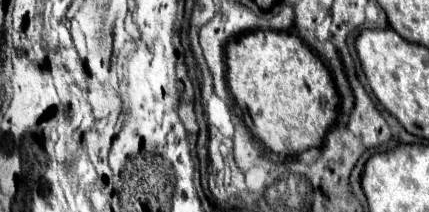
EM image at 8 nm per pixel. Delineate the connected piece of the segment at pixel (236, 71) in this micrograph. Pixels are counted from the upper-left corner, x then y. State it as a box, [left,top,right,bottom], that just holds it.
[226,29,340,155]

